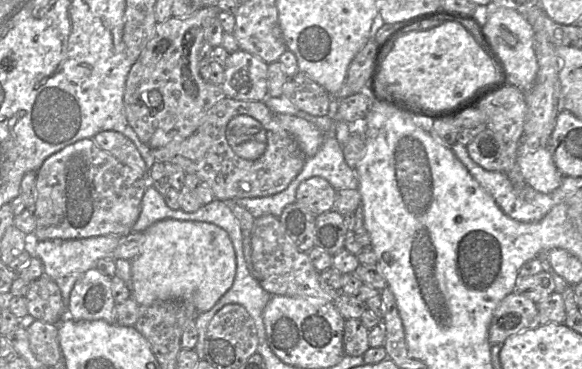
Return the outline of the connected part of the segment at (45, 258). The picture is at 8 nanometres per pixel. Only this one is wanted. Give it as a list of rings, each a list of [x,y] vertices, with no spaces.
[[[105,235],[81,239],[49,239],[38,241],[35,254],[42,263],[44,273],[49,276],[59,287],[64,304],[64,318],[68,317],[68,305],[71,291],[78,279],[88,270],[95,268],[100,259],[114,258],[117,241],[122,236]]]

